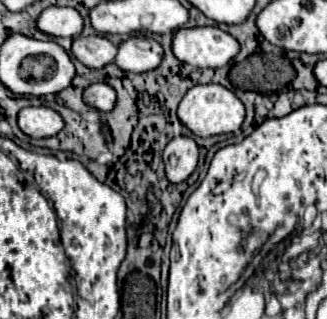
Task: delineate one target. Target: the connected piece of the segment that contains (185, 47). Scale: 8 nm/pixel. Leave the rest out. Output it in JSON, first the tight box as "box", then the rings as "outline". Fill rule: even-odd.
{"box":[173,27,239,69],"outline":[[[219,27],[179,29],[173,37],[175,57],[201,69],[217,69],[227,65],[239,53],[239,49],[239,41]]]}

